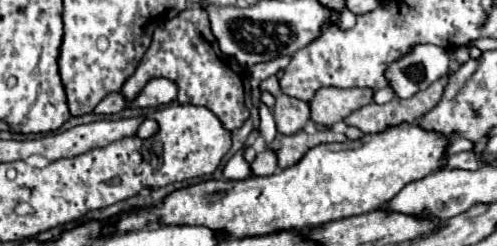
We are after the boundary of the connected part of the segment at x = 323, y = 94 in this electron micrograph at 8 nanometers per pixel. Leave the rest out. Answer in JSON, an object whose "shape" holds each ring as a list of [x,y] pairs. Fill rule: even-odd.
{"shape":[[[323,87],[309,101],[311,121],[315,121],[317,125],[323,125],[323,127],[331,127],[333,123],[345,119],[349,113],[371,103],[371,99],[373,99],[371,89]]]}

